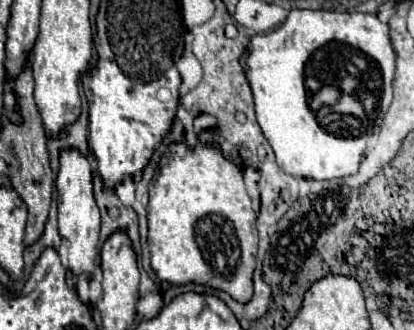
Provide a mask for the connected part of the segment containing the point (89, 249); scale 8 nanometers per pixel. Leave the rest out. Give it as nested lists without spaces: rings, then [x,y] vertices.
[[[75,149],[71,151],[61,151],[61,167],[57,175],[57,205],[59,205],[59,235],[69,241],[69,271],[79,277],[85,275],[87,281],[93,279],[95,275],[95,263],[97,263],[97,243],[99,243],[99,209],[93,199],[93,175],[91,175],[91,165],[89,161]]]

